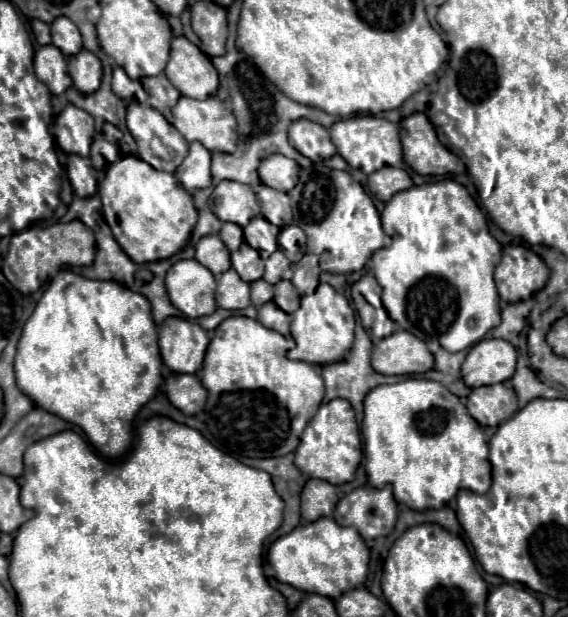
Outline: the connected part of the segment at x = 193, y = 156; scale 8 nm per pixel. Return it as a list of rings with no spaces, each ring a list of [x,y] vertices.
[[[196,141],[190,143],[188,157],[174,171],[176,179],[184,185],[184,189],[188,189],[188,191],[204,189],[204,187],[208,187],[212,183],[210,157],[212,157],[212,153],[208,153],[208,149],[204,149],[204,145],[200,145]]]

